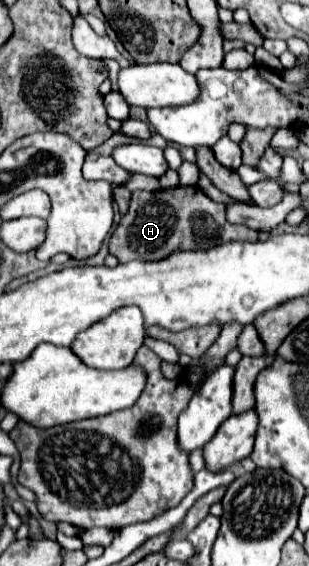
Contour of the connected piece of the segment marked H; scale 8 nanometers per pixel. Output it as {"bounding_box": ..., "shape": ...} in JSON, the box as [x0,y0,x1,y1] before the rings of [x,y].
{"bounding_box":[109,187,257,263],"shape":[[[175,187],[175,189],[161,189],[155,193],[149,191],[135,191],[131,195],[129,211],[117,225],[115,233],[109,239],[109,253],[119,259],[119,263],[129,261],[159,261],[175,251],[191,251],[191,249],[207,249],[217,247],[219,243],[229,241],[257,241],[257,233],[245,225],[233,225],[225,219],[225,205],[211,201],[199,187]]]}

